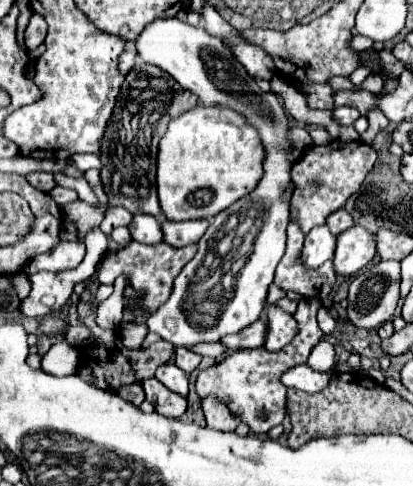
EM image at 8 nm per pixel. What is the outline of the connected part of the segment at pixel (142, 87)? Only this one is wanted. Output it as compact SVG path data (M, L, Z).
M140 61L126 75L124 87L116 101L116 109L102 139L100 153L100 159L104 163L100 177L108 195L108 207L120 205L126 207L130 213L160 215L160 203L156 195L158 141L166 133L166 127L172 119L196 105L198 97L194 97L194 93L182 89L178 81L174 81L166 71L154 65L146 65Z

